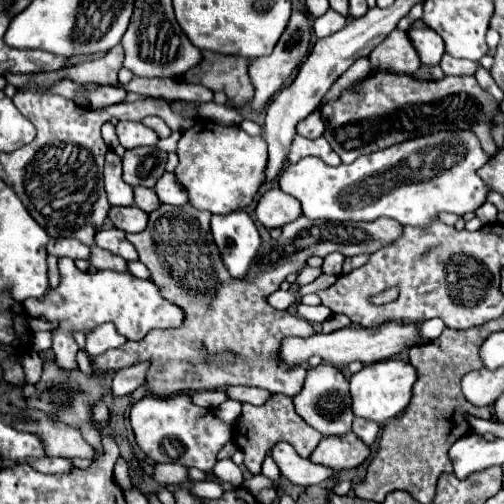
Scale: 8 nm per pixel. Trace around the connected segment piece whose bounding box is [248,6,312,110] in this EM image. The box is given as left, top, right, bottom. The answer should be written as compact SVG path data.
M292 6L292 16L290 16L290 22L282 34L282 38L278 40L274 52L270 56L264 56L264 58L254 58L250 60L250 66L248 66L248 72L250 72L250 78L254 82L254 88L256 88L256 94L254 94L254 100L252 100L252 108L254 110L262 110L268 102L268 98L280 90L280 86L284 84L284 80L292 74L292 70L304 60L304 56L308 54L308 48L310 48L310 34L312 34L312 20L310 16L300 10L298 6Z

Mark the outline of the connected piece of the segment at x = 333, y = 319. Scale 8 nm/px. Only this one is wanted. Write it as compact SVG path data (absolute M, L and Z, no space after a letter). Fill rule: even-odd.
M330 316L324 324L322 324L322 332L334 332L334 330L342 330L344 326L350 326L350 320L346 316Z

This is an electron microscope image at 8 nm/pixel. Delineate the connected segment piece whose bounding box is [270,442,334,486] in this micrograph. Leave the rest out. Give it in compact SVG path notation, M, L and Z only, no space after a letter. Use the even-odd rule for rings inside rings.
M278 442L270 454L272 454L274 462L278 464L282 476L286 476L290 482L300 484L300 486L320 484L334 474L332 468L326 468L322 464L314 464L312 460L300 458L288 442Z

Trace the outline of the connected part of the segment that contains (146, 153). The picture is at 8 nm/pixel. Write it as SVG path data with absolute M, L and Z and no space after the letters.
M144 146L126 150L124 158L124 180L130 186L146 186L154 188L158 178L164 174L166 152L158 146Z

